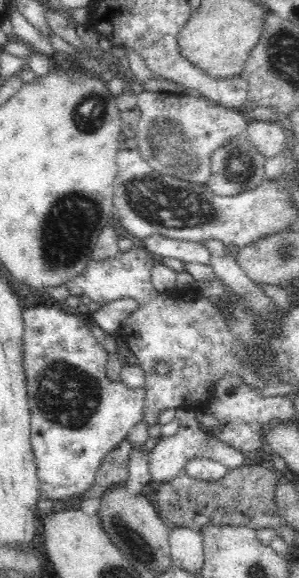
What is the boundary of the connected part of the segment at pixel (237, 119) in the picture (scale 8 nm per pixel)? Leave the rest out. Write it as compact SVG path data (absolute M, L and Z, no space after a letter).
M137 88L137 107L141 117L137 126L139 142L136 148L153 163L156 172L188 182L206 183L212 174L212 154L243 134L249 123L241 109L229 109L186 92L148 92Z

